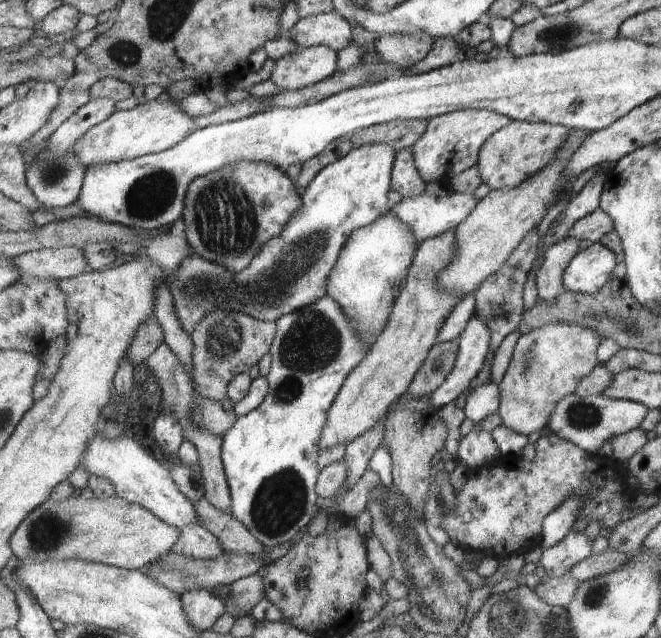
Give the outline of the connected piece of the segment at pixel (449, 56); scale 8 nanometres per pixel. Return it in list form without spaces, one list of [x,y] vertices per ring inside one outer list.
[[[453,36],[448,38],[437,38],[434,50],[430,52],[430,56],[422,62],[418,62],[412,68],[407,68],[403,74],[405,77],[415,75],[423,75],[436,69],[460,62],[460,58],[456,55],[459,51],[459,41],[455,41]]]

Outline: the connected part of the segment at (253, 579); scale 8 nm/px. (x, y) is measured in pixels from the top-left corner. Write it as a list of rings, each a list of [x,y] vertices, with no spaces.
[[[258,574],[240,579],[231,586],[227,612],[238,618],[244,611],[252,612],[264,597],[266,597],[266,588],[262,576]]]

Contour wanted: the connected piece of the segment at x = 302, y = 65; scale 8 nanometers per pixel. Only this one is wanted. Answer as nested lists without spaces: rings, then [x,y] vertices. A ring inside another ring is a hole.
[[[322,45],[281,58],[271,79],[281,91],[301,91],[333,77],[338,69],[339,52]]]

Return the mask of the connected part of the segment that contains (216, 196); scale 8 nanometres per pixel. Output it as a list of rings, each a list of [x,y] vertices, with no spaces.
[[[242,161],[197,178],[188,191],[187,209],[183,216],[193,252],[220,263],[225,270],[234,274],[236,271],[245,271],[258,257],[263,246],[273,238],[282,236],[294,216],[304,208],[302,193],[287,171],[269,162]]]

